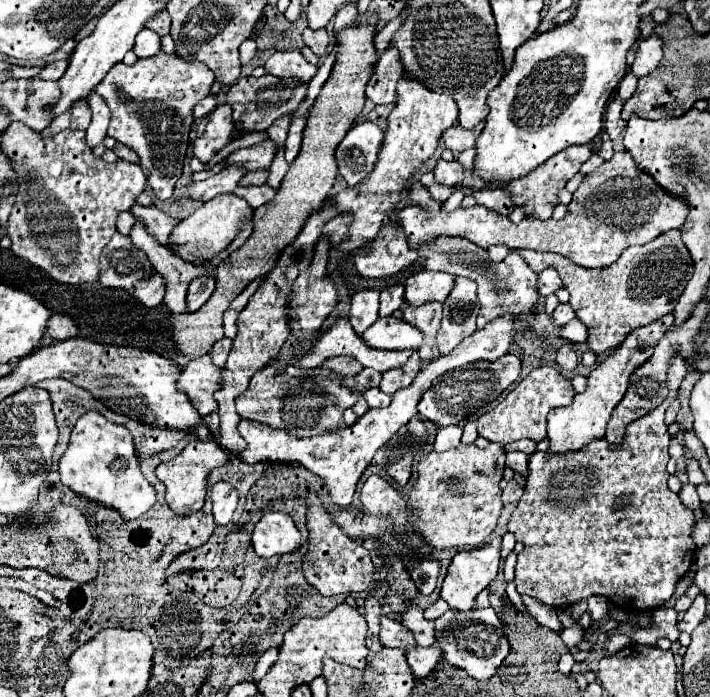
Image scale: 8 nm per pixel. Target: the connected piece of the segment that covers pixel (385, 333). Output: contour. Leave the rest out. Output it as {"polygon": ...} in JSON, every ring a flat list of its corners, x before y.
{"polygon":[[379,317,365,333,363,339,375,349,419,349,423,333,397,317]]}

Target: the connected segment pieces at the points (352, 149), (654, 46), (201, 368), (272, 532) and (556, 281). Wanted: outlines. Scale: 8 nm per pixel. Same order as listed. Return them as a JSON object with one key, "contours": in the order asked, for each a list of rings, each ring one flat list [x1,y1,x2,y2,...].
{"contours":[[[361,121,353,125,343,137,343,141,337,145,335,159,339,175,347,181,349,187,357,185,367,177,369,171,373,171,381,137,383,131,375,123]],[[651,35,649,39,643,39,643,41,639,43,639,49,637,49,637,53,635,53,635,63,631,65,629,71,631,71,637,79,641,79,641,77,649,75,649,73,659,65,661,55,663,55,663,51,661,51,661,41,659,41,659,37]],[[203,355,195,361,189,361,179,375,177,389,189,397,201,417,213,413,217,407,213,395,221,385,221,373,223,369,213,365,211,355]],[[267,511,253,529,253,549,259,557,291,553,301,545,301,533,289,513]],[[547,267,547,269,543,269,543,271,539,273,539,279,537,279,537,291,539,291,539,295,549,297,549,295,555,293,559,287,563,287,563,283,561,283,561,279,559,279,559,275,557,275,555,269]]]}

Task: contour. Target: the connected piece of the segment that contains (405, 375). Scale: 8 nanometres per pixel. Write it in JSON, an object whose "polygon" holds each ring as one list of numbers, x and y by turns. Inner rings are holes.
{"polygon":[[413,351,413,355,409,357,409,361,403,365,403,367,397,367,397,369,389,369,383,379,381,379,381,385,379,389,387,395,393,395,397,393,399,389,405,389,413,383,413,379,417,377,417,373,421,371,421,359,419,359,419,353]]}

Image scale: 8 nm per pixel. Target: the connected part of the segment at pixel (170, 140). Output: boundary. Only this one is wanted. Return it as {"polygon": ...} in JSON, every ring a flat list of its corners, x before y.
{"polygon":[[161,51,153,57,137,59,135,65,117,63,95,89,111,111,107,135,139,155,139,167,159,199,169,199,175,181,181,177,193,125,193,107,209,95,213,83,215,75,201,61]]}

